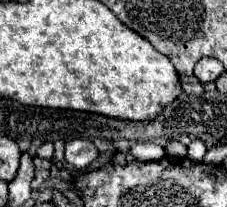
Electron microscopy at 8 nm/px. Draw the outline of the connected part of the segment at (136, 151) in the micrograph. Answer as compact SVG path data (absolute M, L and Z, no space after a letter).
M138 142L130 148L129 152L133 157L138 158L139 161L158 161L160 158L164 158L162 146L152 142L144 144Z

